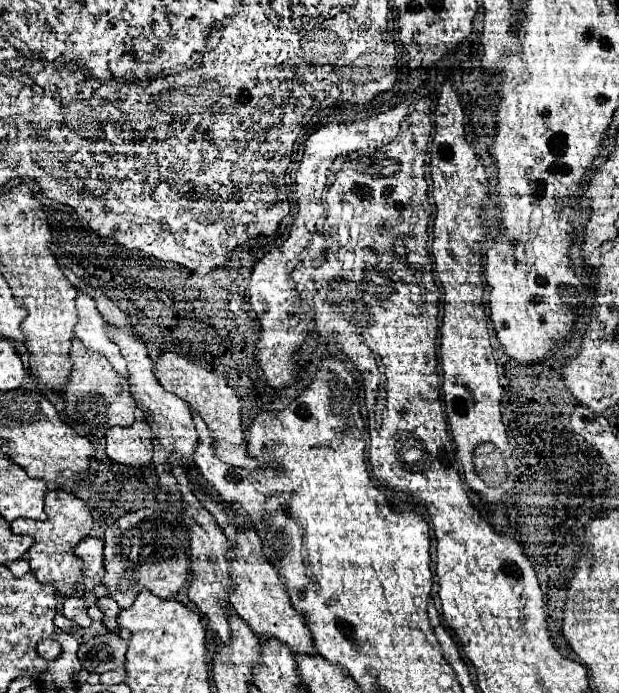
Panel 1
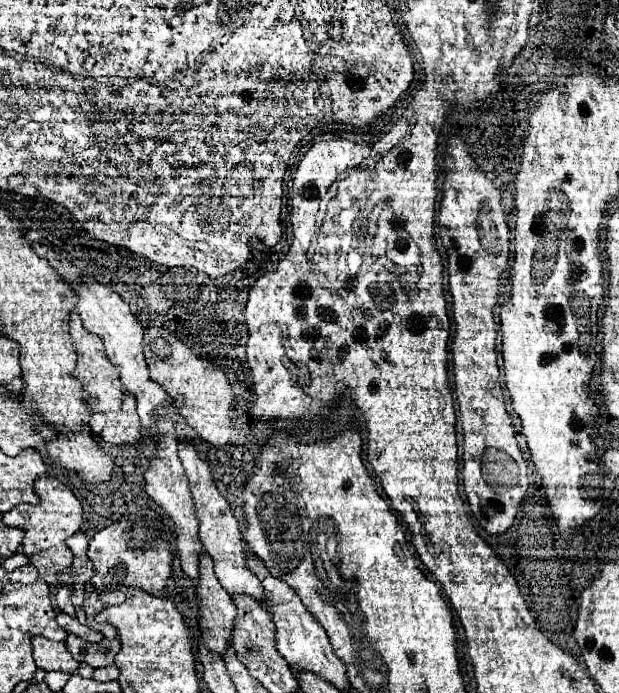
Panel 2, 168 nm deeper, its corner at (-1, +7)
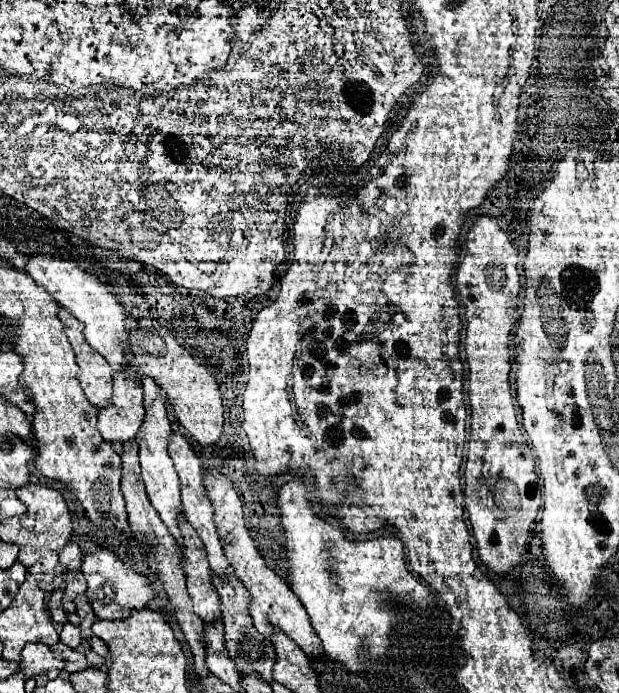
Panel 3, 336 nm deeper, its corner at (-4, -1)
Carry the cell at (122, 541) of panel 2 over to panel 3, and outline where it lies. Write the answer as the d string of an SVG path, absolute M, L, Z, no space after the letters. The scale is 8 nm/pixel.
M97 550L83 558L81 572L87 580L87 598L99 620L125 620L129 612L141 610L153 598L153 588L149 580L133 570L133 566L123 564L113 552Z

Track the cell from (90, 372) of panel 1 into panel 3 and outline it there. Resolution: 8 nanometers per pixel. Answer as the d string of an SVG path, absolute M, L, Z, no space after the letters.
M61 308L59 310L59 320L65 326L67 338L75 350L77 356L77 378L79 384L85 392L87 398L99 398L99 408L105 406L111 398L113 392L113 370L109 366L109 362L105 362L105 358L101 354L97 354L83 336L83 326L81 322L77 322L77 318L73 318L73 314L69 314L69 310Z

